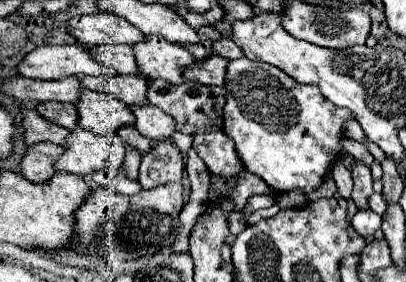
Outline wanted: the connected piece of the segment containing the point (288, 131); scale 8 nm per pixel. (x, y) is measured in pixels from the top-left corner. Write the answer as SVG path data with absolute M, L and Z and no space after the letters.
M245 57L227 63L225 73L225 109L223 131L235 141L237 155L247 171L259 175L273 191L303 189L311 193L323 181L323 175L331 169L331 163L339 159L343 125L349 119L349 111L327 101L317 85L303 85L289 75L263 61L249 61Z

